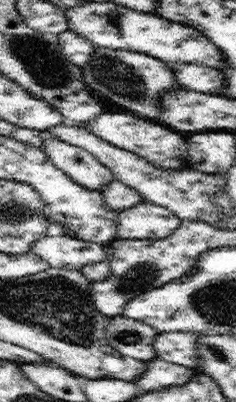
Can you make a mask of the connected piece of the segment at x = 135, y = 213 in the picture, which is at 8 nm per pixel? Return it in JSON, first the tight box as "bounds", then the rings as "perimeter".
{"bounds":[120,201,183,239],"perimeter":[[[145,201],[134,208],[120,211],[120,239],[163,239],[183,226],[176,211]]]}

